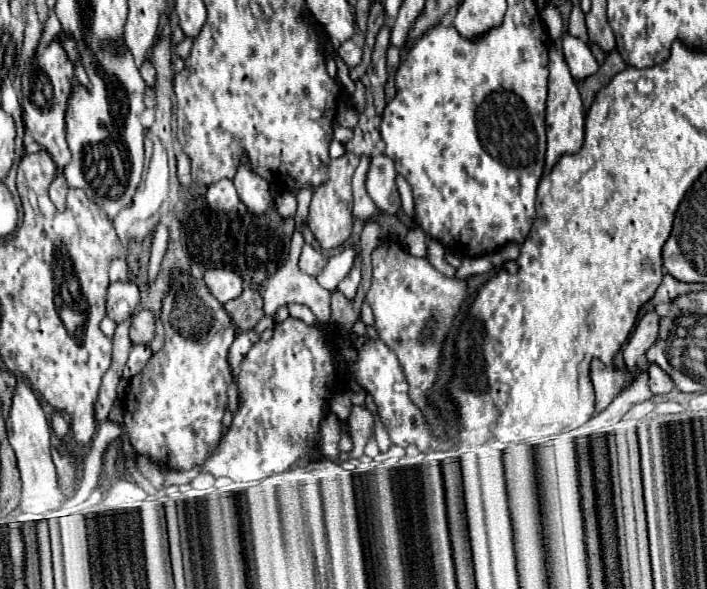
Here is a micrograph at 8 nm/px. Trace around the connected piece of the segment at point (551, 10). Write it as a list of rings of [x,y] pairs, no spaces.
[[[547,5],[547,7],[543,9],[541,17],[543,17],[543,23],[545,23],[545,27],[547,27],[549,37],[551,37],[553,41],[557,41],[559,35],[561,35],[561,29],[563,29],[563,23],[561,23],[561,15],[559,15],[559,11],[557,11],[553,5]]]

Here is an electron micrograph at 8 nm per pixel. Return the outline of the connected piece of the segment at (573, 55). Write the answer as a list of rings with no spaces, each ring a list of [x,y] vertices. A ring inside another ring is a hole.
[[[565,35],[563,37],[563,55],[565,55],[565,61],[571,69],[571,75],[577,79],[577,81],[583,81],[587,79],[589,75],[593,75],[595,71],[599,69],[599,63],[595,61],[595,57],[591,55],[591,49],[585,41],[573,37],[573,35]]]

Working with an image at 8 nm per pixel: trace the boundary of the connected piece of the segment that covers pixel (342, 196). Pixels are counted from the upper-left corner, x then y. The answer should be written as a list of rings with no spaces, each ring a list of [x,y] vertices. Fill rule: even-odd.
[[[349,151],[345,155],[341,155],[339,159],[333,159],[329,163],[329,181],[319,185],[313,193],[307,223],[323,249],[335,249],[335,247],[343,245],[351,235],[351,229],[353,229],[351,177],[353,177],[353,171],[357,165],[359,165],[359,157],[355,153],[349,153]]]

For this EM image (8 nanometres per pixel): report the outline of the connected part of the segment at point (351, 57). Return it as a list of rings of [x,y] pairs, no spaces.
[[[353,39],[345,41],[345,43],[341,45],[341,59],[347,63],[349,69],[355,67],[355,65],[361,61],[361,47],[359,47]]]

